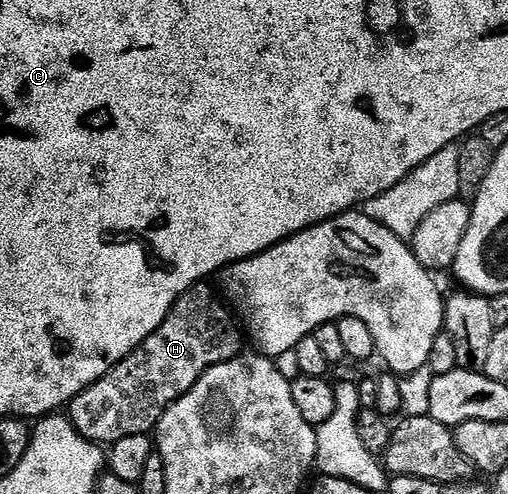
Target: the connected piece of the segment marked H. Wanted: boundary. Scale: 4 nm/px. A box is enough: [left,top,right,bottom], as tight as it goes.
[67,283,246,447]

